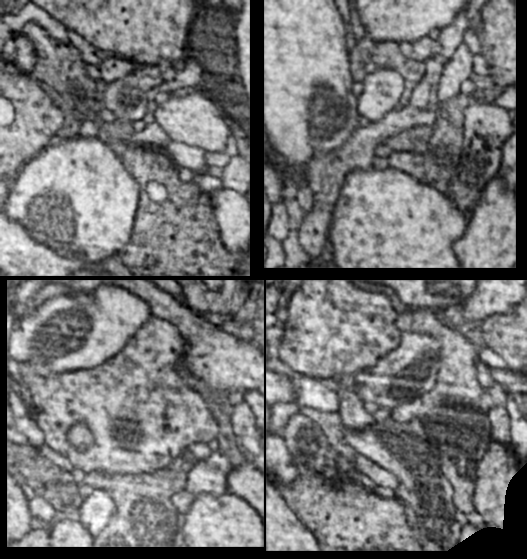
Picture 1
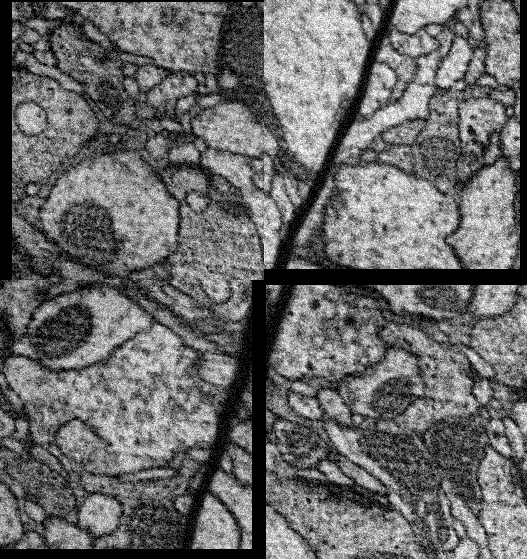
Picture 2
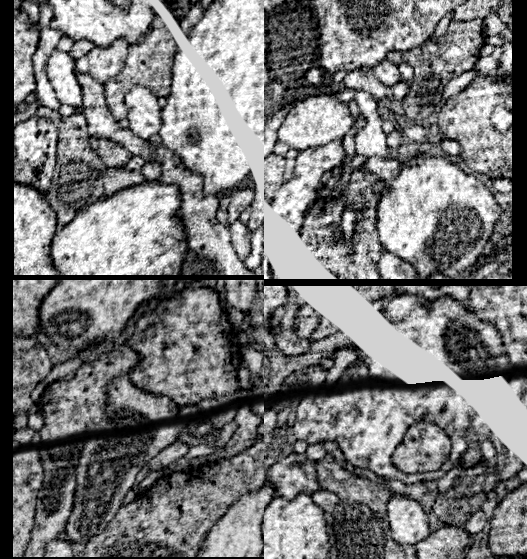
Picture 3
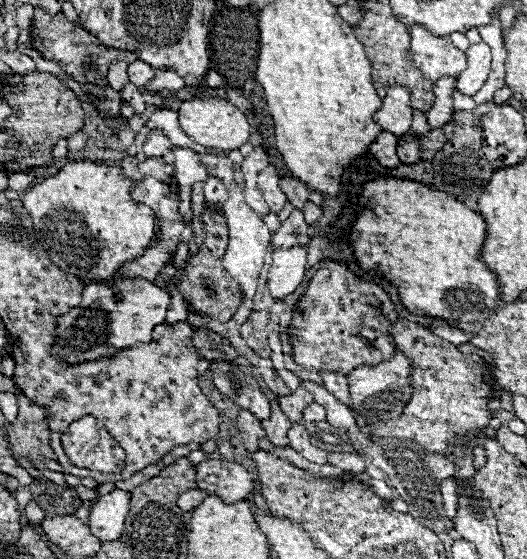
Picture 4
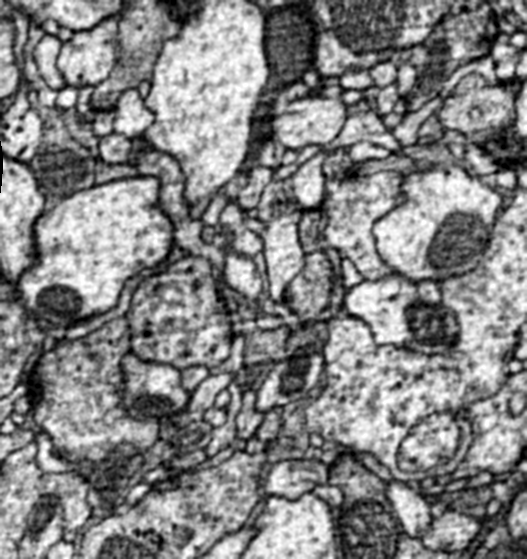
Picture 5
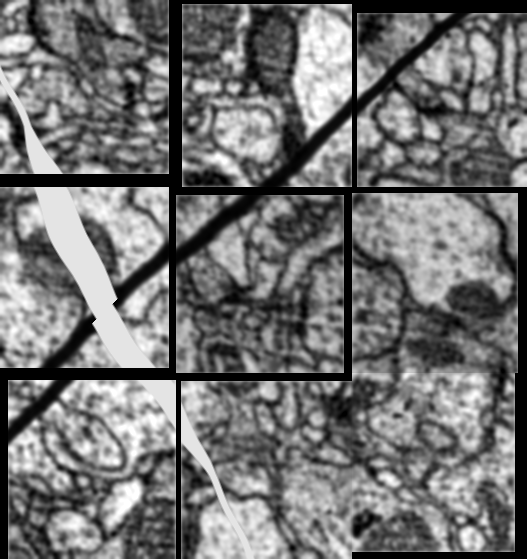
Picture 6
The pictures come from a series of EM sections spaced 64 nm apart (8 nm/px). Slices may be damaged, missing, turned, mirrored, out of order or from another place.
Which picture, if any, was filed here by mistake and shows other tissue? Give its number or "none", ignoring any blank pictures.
none

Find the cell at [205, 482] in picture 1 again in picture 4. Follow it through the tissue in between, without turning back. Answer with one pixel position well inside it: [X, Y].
[232, 482]

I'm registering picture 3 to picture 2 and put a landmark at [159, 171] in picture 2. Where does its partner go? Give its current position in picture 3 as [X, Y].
[391, 165]

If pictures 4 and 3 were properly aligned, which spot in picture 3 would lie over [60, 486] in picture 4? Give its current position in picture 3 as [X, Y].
[451, 491]

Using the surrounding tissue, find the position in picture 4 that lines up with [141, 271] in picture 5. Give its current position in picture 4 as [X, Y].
[385, 271]

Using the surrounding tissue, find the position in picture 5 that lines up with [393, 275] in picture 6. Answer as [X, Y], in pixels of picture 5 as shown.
[130, 280]

